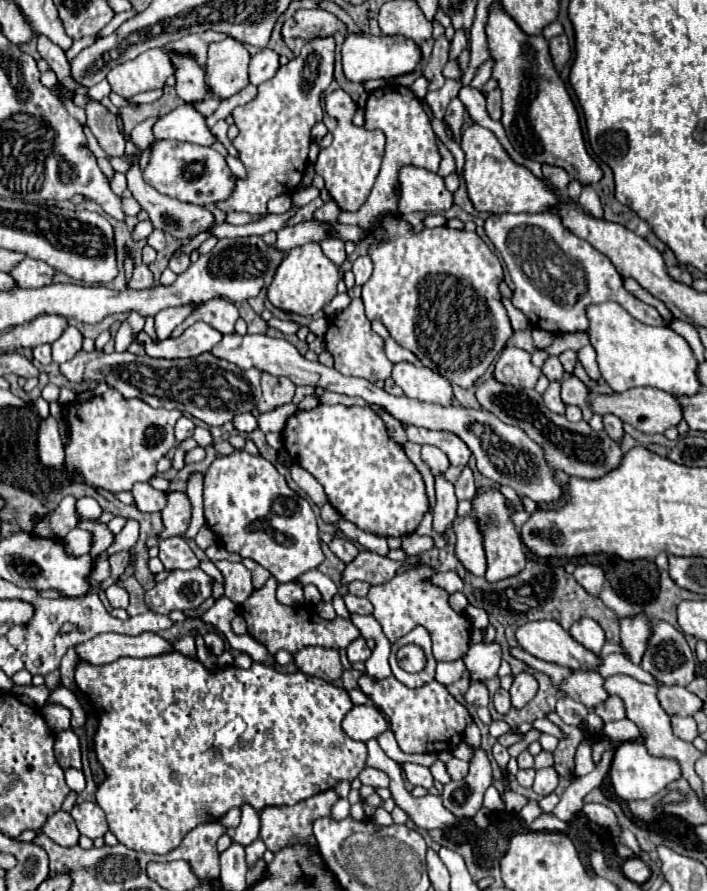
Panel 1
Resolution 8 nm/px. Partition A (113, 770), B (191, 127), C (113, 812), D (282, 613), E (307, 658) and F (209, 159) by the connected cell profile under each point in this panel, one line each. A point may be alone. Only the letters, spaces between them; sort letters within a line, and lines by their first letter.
A C
B
D
E
F

